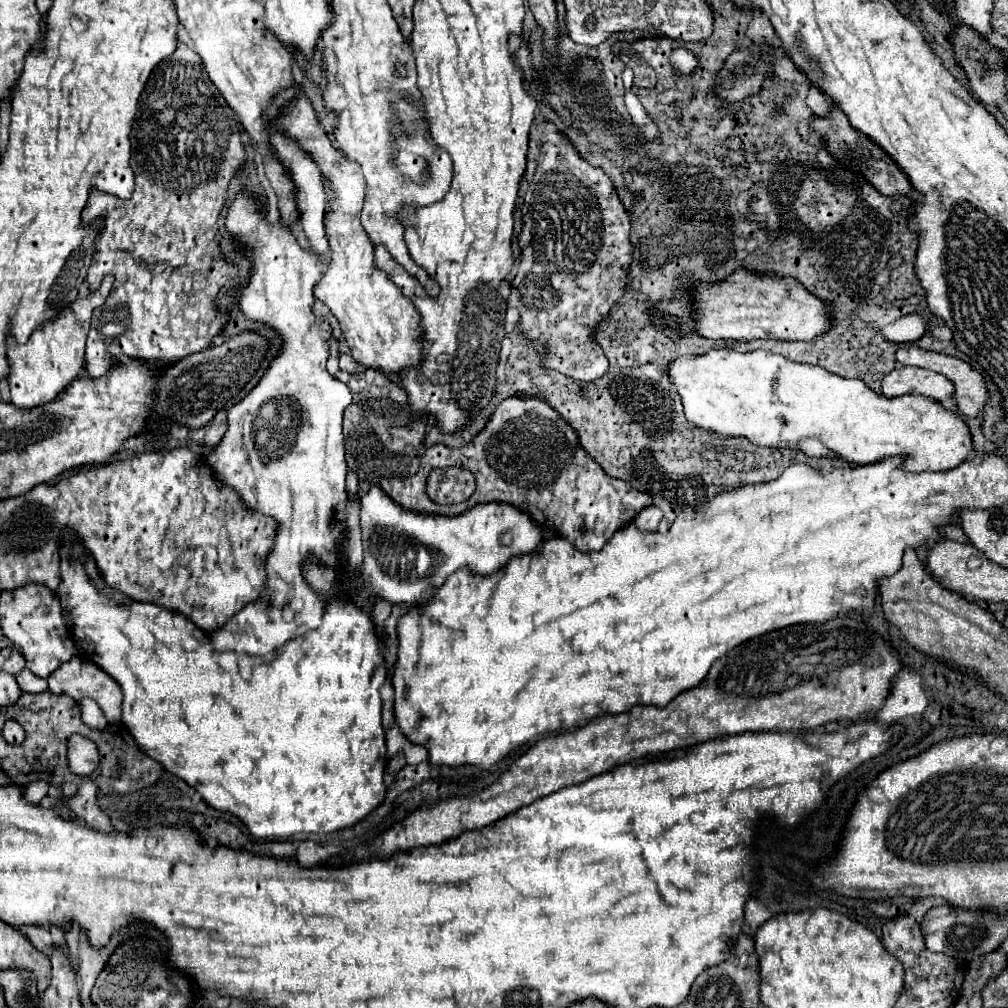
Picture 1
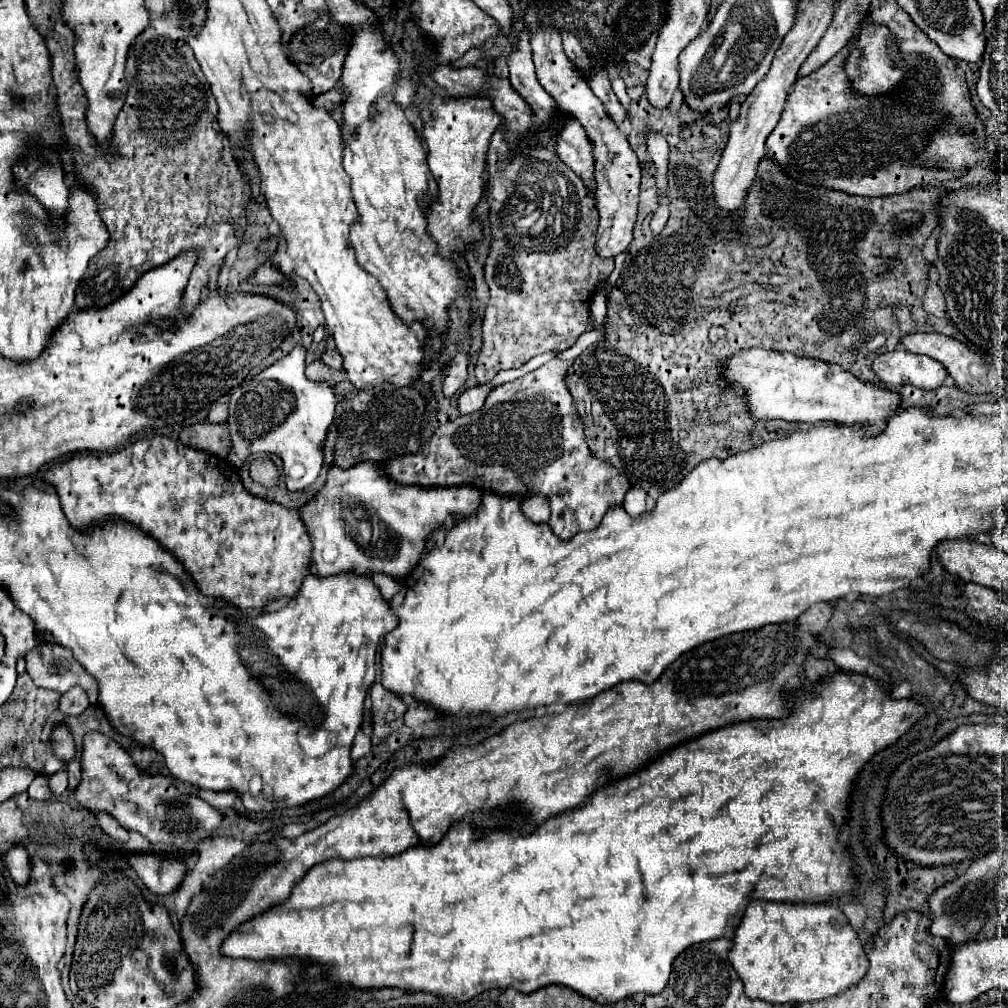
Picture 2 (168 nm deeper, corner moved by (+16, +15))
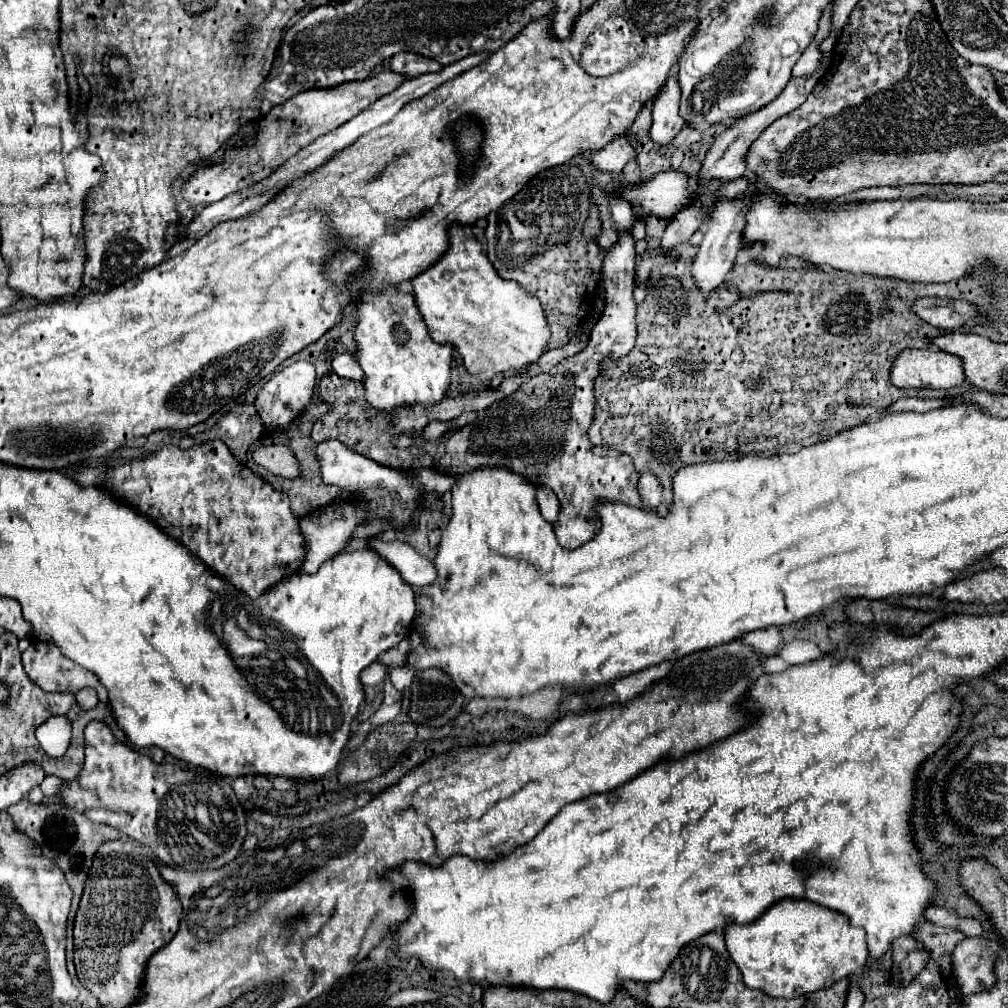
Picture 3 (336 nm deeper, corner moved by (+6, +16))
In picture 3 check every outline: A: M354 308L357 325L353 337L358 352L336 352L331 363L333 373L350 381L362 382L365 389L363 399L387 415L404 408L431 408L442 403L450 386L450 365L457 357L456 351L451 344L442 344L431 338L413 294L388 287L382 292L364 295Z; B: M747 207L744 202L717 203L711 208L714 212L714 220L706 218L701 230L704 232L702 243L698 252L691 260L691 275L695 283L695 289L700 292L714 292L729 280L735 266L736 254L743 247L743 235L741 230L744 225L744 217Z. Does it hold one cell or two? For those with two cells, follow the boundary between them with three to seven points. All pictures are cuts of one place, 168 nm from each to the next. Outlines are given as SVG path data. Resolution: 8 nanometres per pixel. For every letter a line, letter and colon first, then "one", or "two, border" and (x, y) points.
A: two, border (354, 352), (354, 357), (364, 374), (363, 382)
B: one

